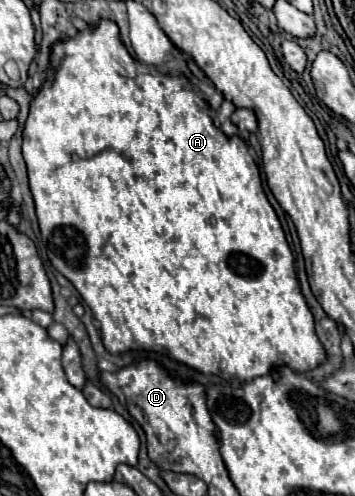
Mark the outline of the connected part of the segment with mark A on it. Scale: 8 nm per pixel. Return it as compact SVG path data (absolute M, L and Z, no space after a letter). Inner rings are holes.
M102 20L98 22L96 26L90 26L88 30L80 30L74 38L66 38L58 44L52 46L52 52L50 52L50 60L52 56L60 56L64 54L64 58L60 60L60 66L56 68L54 72L54 78L46 84L40 86L40 90L36 92L36 96L32 98L30 102L30 114L26 118L26 124L24 124L24 132L22 132L22 154L24 154L24 160L26 160L26 166L28 166L28 180L30 180L30 192L34 196L34 204L36 204L36 216L38 216L38 224L40 224L40 234L42 238L46 240L48 244L48 258L52 262L52 266L62 274L66 276L74 288L80 292L80 296L84 298L84 302L90 306L94 318L98 320L100 324L100 330L102 330L102 340L104 340L104 346L106 350L110 350L112 354L118 354L118 352L124 352L124 350L150 350L150 352L158 352L158 354L168 354L170 358L178 360L178 362L184 362L200 372L206 372L206 374L218 374L222 378L238 378L242 382L246 380L252 380L252 378L258 378L258 376L264 376L264 374L270 374L272 366L280 366L280 364L286 364L290 366L292 370L296 372L306 372L318 364L324 362L324 348L314 332L314 318L312 318L312 312L308 310L306 306L306 300L300 292L300 284L296 280L296 272L294 272L294 256L288 242L284 230L282 230L282 224L272 208L272 204L268 202L264 190L262 190L262 180L260 180L260 170L256 166L256 162L252 160L252 156L248 154L248 148L244 144L244 140L240 138L226 138L222 134L222 130L218 130L210 118L210 110L208 110L208 104L194 92L188 88L188 80L186 76L172 76L172 74L142 74L138 72L136 64L134 64L134 58L128 54L122 38L120 38L120 30L118 30L118 24L116 22L110 22L110 20Z

